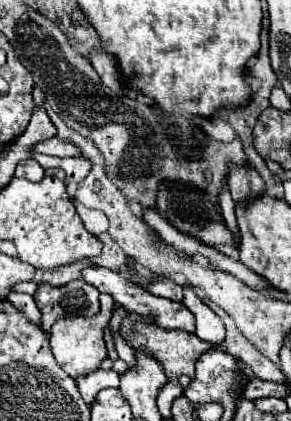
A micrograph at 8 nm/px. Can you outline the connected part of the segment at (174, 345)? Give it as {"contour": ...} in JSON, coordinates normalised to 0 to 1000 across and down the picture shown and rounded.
{"contour":[[[430,753],[423,767],[409,772],[409,791],[436,810],[436,819],[450,819],[457,829],[498,829],[498,838],[512,838],[526,853],[540,853],[553,862],[574,900],[588,900],[588,905],[615,900],[615,891],[663,895],[663,872],[670,872],[677,848],[691,848],[711,829],[732,829],[725,815],[691,810],[663,791],[615,786],[615,781],[560,781],[560,777],[540,777],[526,767],[505,772],[464,753]]]}

